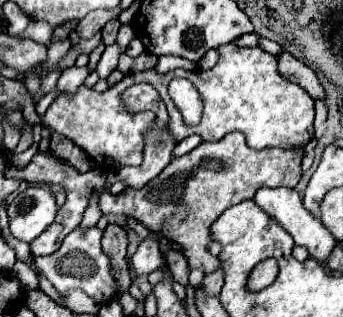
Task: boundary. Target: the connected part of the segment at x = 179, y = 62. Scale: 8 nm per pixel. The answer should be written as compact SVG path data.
M164 55L159 56L158 63L155 69L159 73L165 74L176 68L182 68L187 71L194 71L197 69L197 67L198 65L196 63L186 60L185 58L172 55Z

